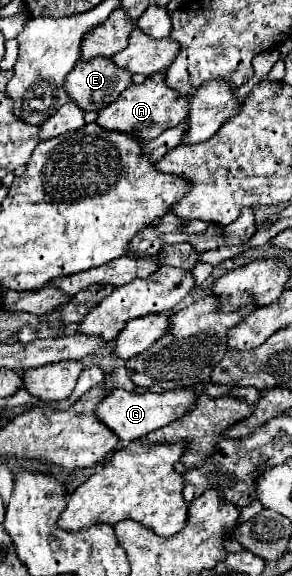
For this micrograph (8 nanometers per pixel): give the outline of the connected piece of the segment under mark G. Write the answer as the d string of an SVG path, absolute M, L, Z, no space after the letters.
M204 382L192 388L180 388L180 390L172 390L172 392L162 392L162 394L154 394L154 392L142 392L142 394L130 394L126 390L112 390L108 398L104 398L100 402L100 406L96 408L96 414L100 416L100 420L104 424L108 424L108 428L112 428L122 444L128 444L132 440L138 440L140 436L148 436L148 432L168 426L174 420L178 420L180 416L184 416L184 412L188 412L188 408L192 408L192 404L200 398L200 396L208 396L208 398L220 398L220 396L228 396L230 390L234 386L218 386L212 382Z

